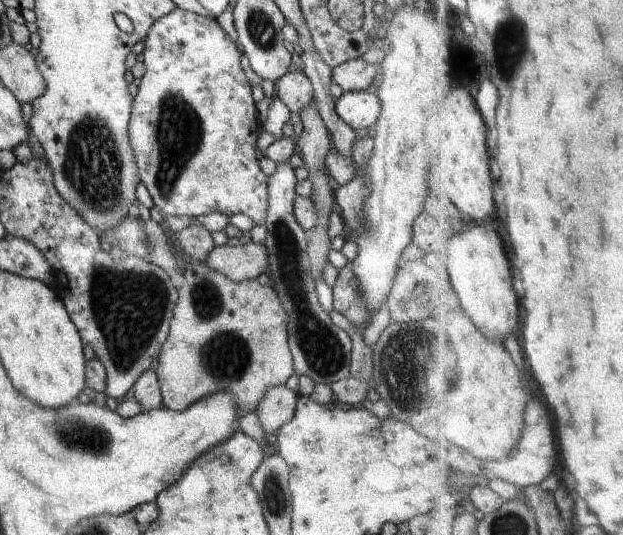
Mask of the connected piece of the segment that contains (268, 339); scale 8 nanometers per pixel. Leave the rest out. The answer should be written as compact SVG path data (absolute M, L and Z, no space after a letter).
M188 257L183 275L185 282L179 289L169 335L158 356L156 374L163 406L182 411L202 397L226 391L235 398L239 416L244 416L257 408L270 387L285 386L288 378L295 374L293 356L287 341L288 313L272 285L263 286L255 279L235 283L204 263Z

